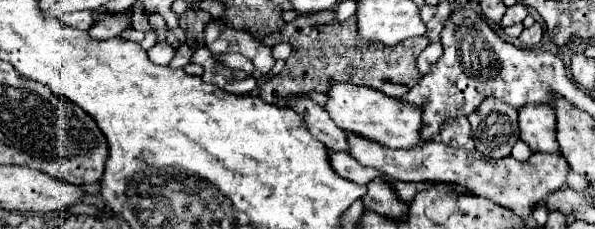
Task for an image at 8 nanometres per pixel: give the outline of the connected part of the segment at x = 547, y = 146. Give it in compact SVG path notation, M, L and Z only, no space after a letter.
M528 104L518 110L520 140L530 146L532 152L560 152L556 142L556 114L546 104Z

